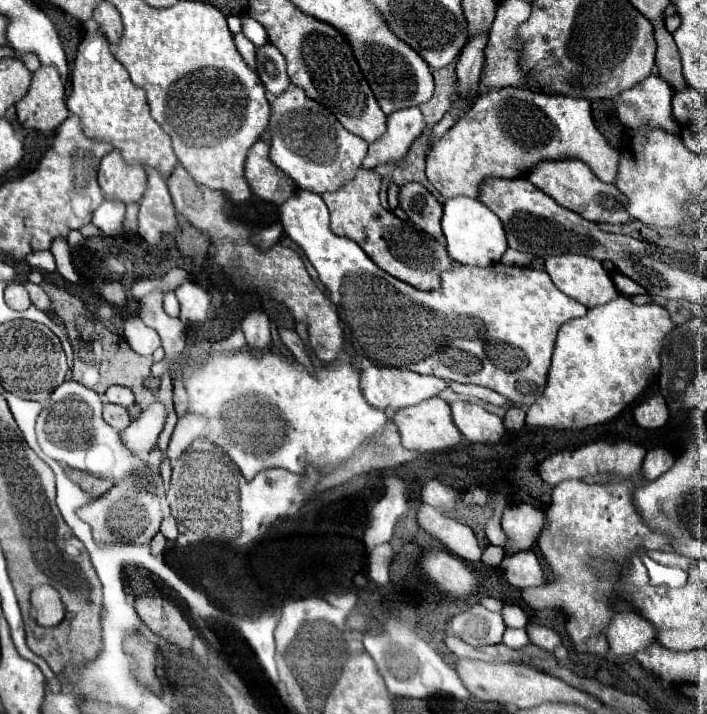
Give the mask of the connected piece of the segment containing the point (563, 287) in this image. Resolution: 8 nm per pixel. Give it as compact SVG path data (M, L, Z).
M578 254L549 256L545 270L553 284L567 296L579 300L587 308L605 304L620 296L610 274L597 260Z

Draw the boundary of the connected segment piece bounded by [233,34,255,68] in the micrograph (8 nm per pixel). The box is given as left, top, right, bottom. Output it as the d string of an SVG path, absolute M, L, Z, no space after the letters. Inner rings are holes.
M235 34L233 40L235 40L235 46L237 46L241 58L245 60L245 64L249 68L255 68L255 46L243 34Z

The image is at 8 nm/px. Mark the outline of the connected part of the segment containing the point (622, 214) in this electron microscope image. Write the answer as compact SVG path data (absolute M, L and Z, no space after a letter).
M553 160L541 162L529 172L529 182L541 192L549 194L559 206L565 206L591 222L609 222L609 224L629 224L633 216L627 212L627 198L613 184L605 184L589 170L581 160Z

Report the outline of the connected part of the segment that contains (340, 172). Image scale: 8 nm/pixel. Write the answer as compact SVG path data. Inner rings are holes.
M289 86L283 94L271 96L271 162L285 172L299 188L309 192L331 192L339 190L345 182L349 182L357 168L361 166L363 158L367 156L367 142L341 126L341 122L325 110L319 102L299 88Z

